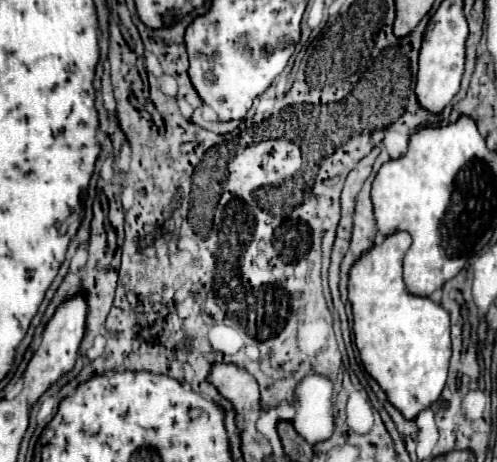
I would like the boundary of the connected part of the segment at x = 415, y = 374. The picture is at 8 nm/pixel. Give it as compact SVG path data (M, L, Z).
M395 232L381 244L373 244L349 270L349 302L353 310L353 334L365 370L379 382L389 402L405 416L415 418L421 410L429 408L445 388L449 362L451 362L451 316L449 312L429 300L427 296L411 294L403 282L403 254L411 244L409 232Z

